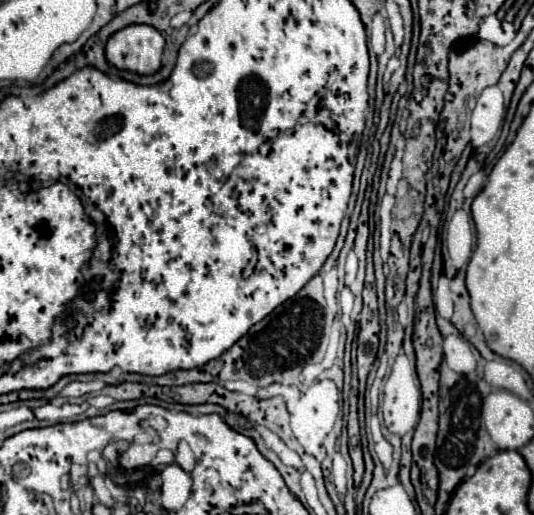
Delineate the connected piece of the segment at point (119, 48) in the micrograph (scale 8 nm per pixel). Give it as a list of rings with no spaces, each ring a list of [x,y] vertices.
[[[129,25],[111,35],[105,47],[109,63],[139,75],[153,75],[161,69],[165,49],[163,35],[151,25]]]

